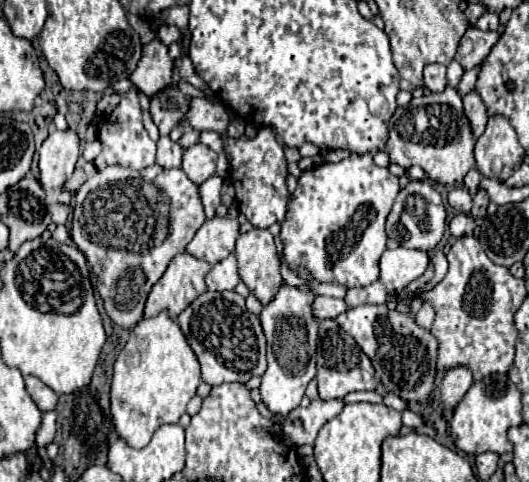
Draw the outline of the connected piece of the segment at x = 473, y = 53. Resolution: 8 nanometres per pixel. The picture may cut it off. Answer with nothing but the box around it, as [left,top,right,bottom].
[455,27,499,69]

